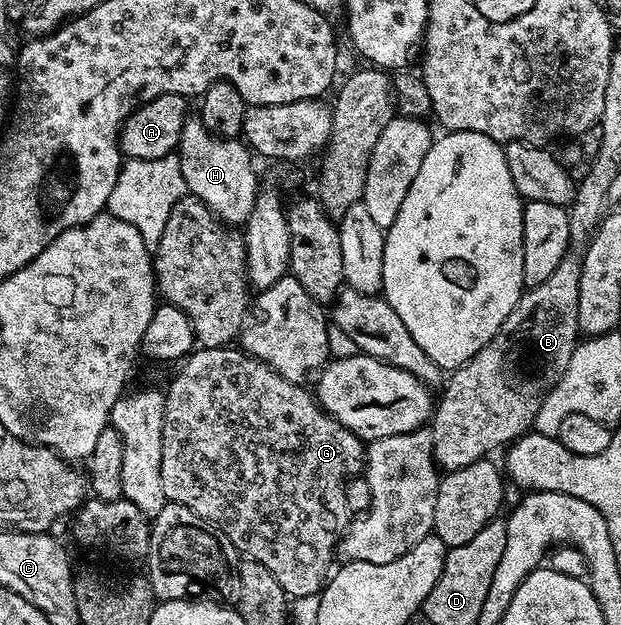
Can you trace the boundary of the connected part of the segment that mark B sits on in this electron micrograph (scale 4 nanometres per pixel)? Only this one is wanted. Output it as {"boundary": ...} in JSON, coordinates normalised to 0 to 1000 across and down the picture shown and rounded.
{"boundary":[[[913,413],[889,432],[882,451],[842,466],[824,502],[805,528],[750,582],[729,590],[710,622],[712,642],[704,642],[696,659],[696,714],[699,739],[713,757],[741,752],[760,739],[787,731],[794,717],[820,712],[862,683],[866,658],[874,658],[879,632],[899,616],[915,573],[921,573],[924,552],[932,549],[931,491],[934,490],[934,438],[937,424],[929,414]]]}

